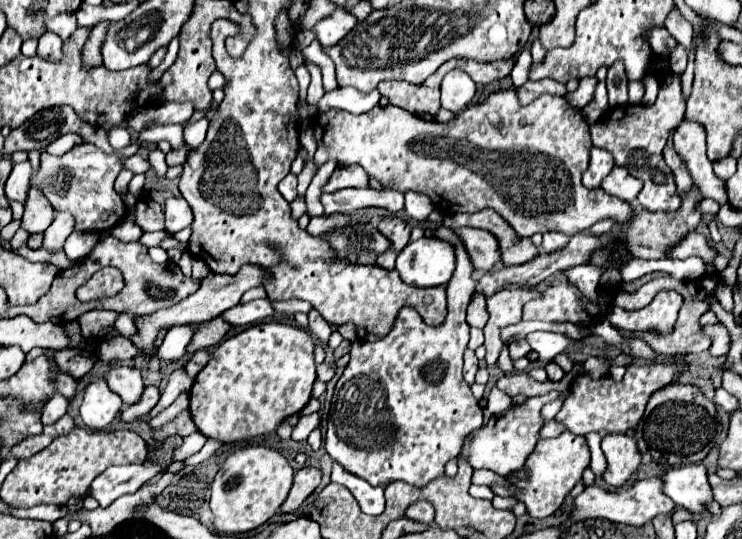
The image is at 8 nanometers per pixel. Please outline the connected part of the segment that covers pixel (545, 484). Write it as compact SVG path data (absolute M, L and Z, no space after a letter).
M563 431L555 439L541 439L539 441L539 445L535 447L535 453L531 453L531 457L525 463L525 467L529 467L529 473L531 473L531 477L527 481L519 481L519 479L509 475L509 479L521 491L509 491L509 489L503 489L499 485L493 485L491 489L495 491L495 495L517 497L519 501L523 501L527 505L527 513L533 517L547 517L561 507L567 493L583 479L583 471L589 467L589 459L591 459L591 453L587 447L587 439L583 435L573 435L571 431Z

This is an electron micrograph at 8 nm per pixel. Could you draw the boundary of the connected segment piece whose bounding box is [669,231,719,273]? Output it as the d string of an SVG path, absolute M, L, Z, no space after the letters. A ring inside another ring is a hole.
M693 231L693 233L689 233L679 245L675 245L673 249L671 249L671 253L669 253L669 257L671 259L685 259L685 257L699 257L699 259L703 259L705 263L707 263L707 273L717 273L717 269L715 269L715 265L713 265L713 259L719 255L719 251L715 249L715 247L711 247L709 245L709 241L701 235L701 233L697 233L697 231Z

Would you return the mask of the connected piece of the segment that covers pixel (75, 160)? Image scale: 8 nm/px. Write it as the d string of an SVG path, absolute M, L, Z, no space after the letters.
M83 143L61 157L61 161L63 161L61 169L57 167L59 157L43 151L41 167L31 177L31 185L37 187L47 197L47 201L51 203L51 207L55 211L69 211L75 217L75 231L105 231L123 221L125 203L113 191L113 181L117 179L117 175L121 171L119 159L127 157L135 151L137 151L137 147L133 145L125 151L119 151L117 155L105 155L95 145Z

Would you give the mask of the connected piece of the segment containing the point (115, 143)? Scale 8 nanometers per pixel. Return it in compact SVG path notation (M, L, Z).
M111 127L109 129L109 143L113 149L125 149L131 145L131 137L125 127Z

